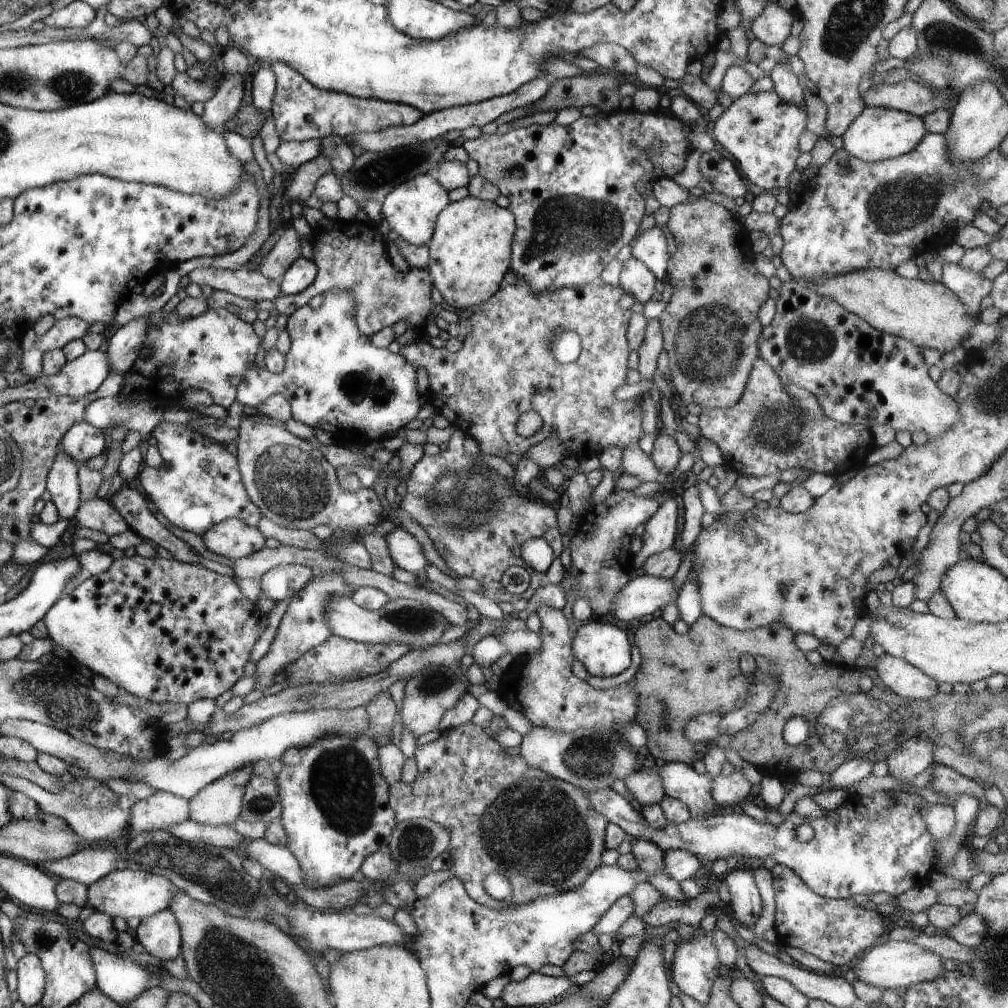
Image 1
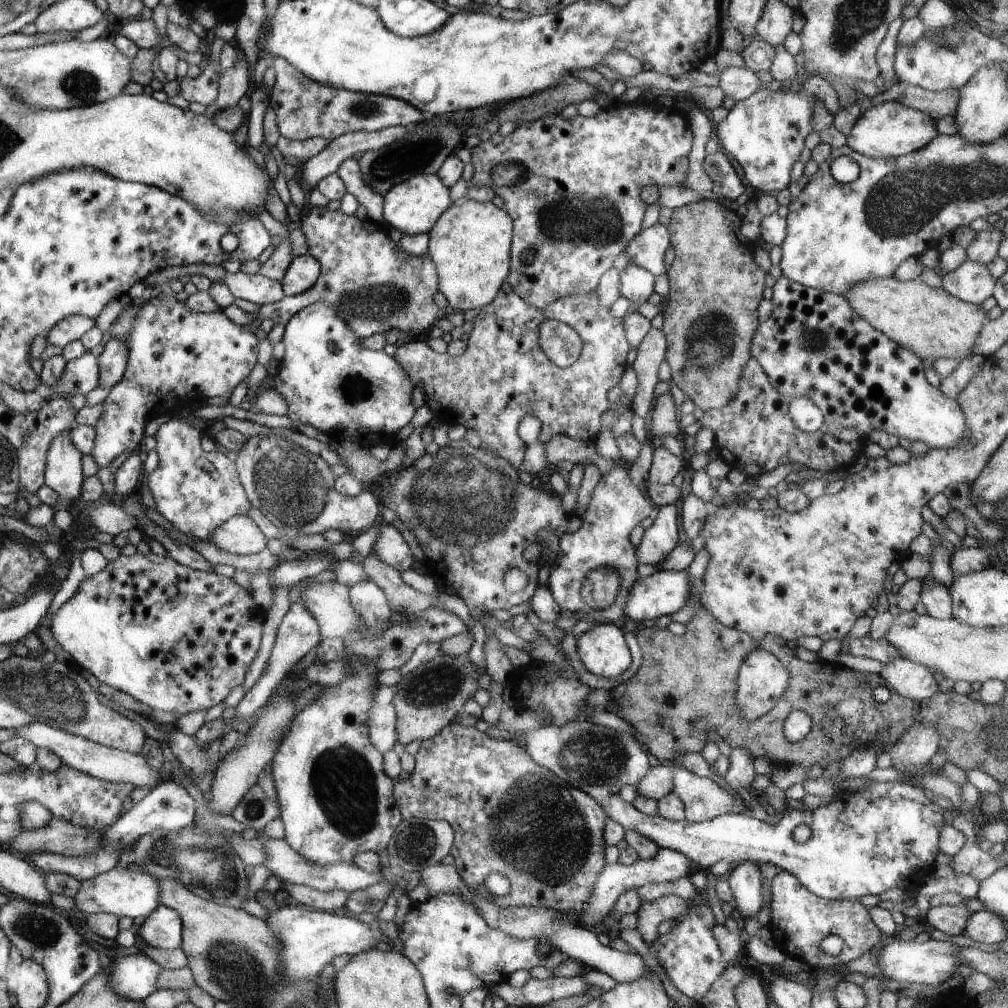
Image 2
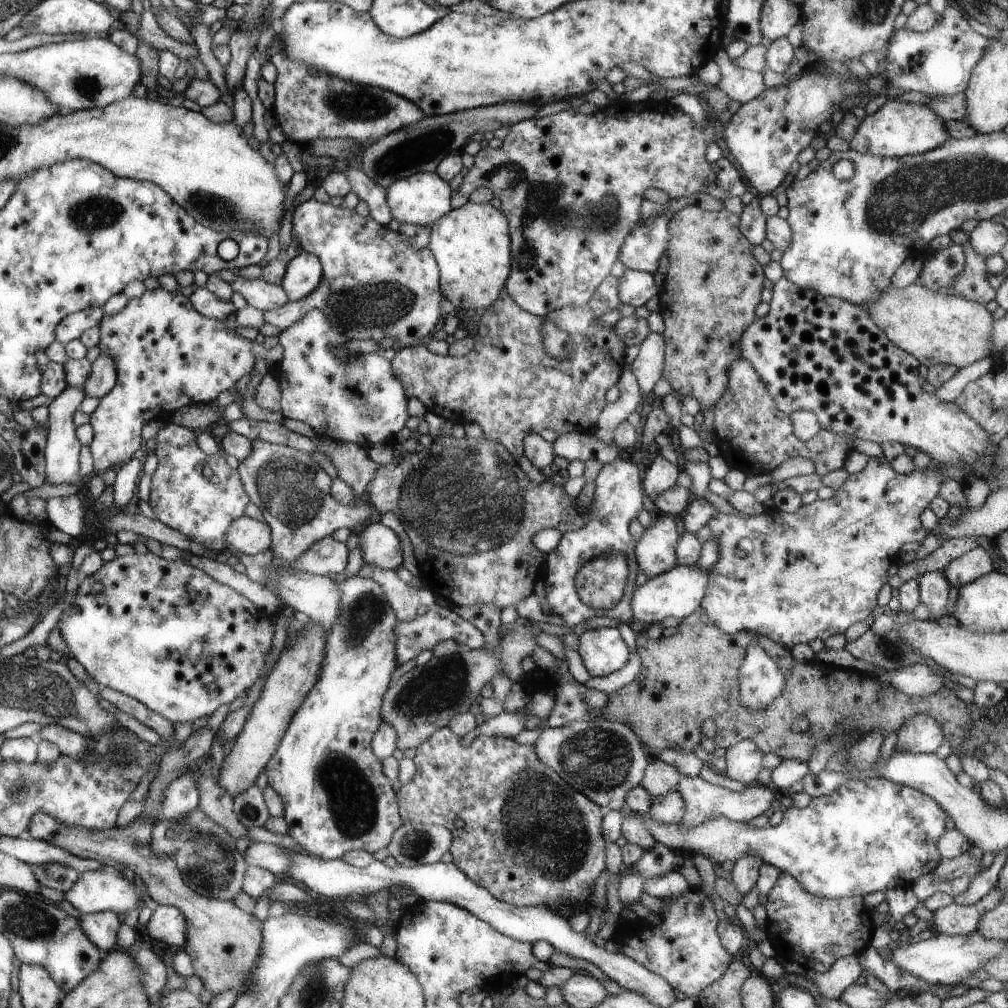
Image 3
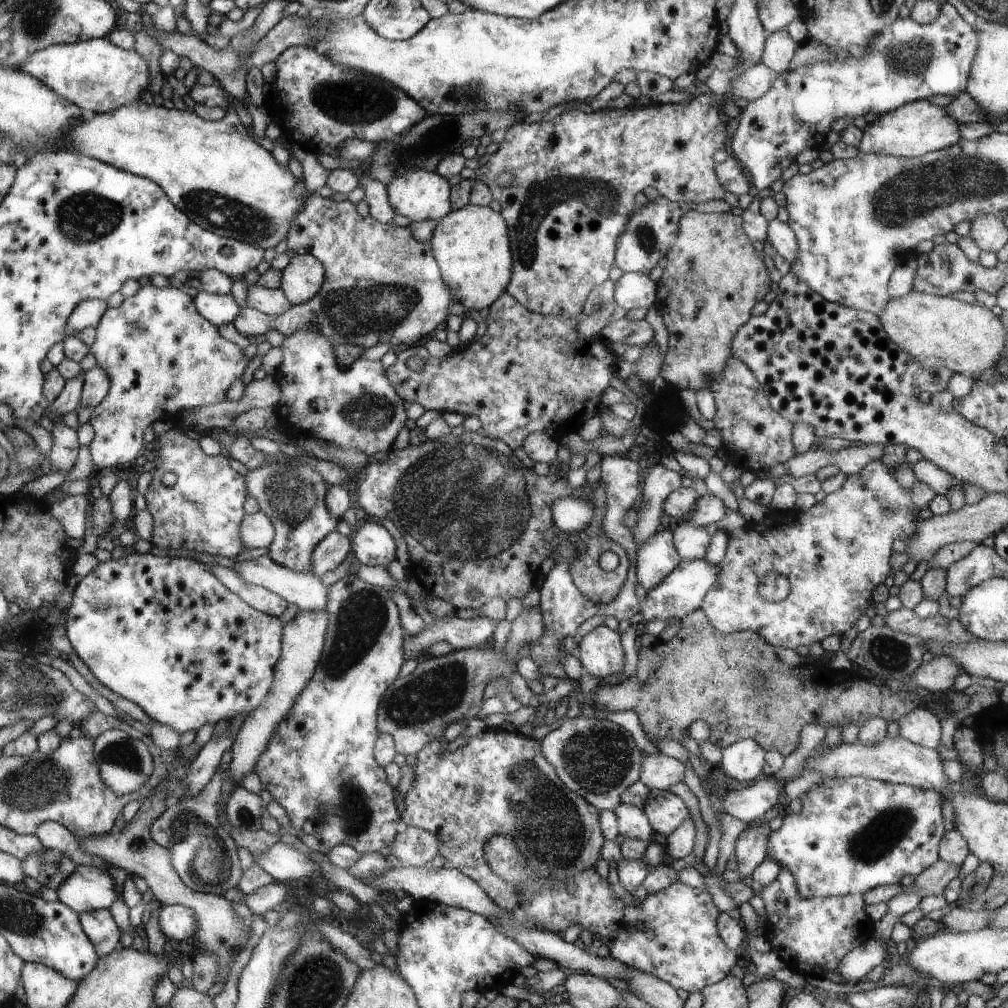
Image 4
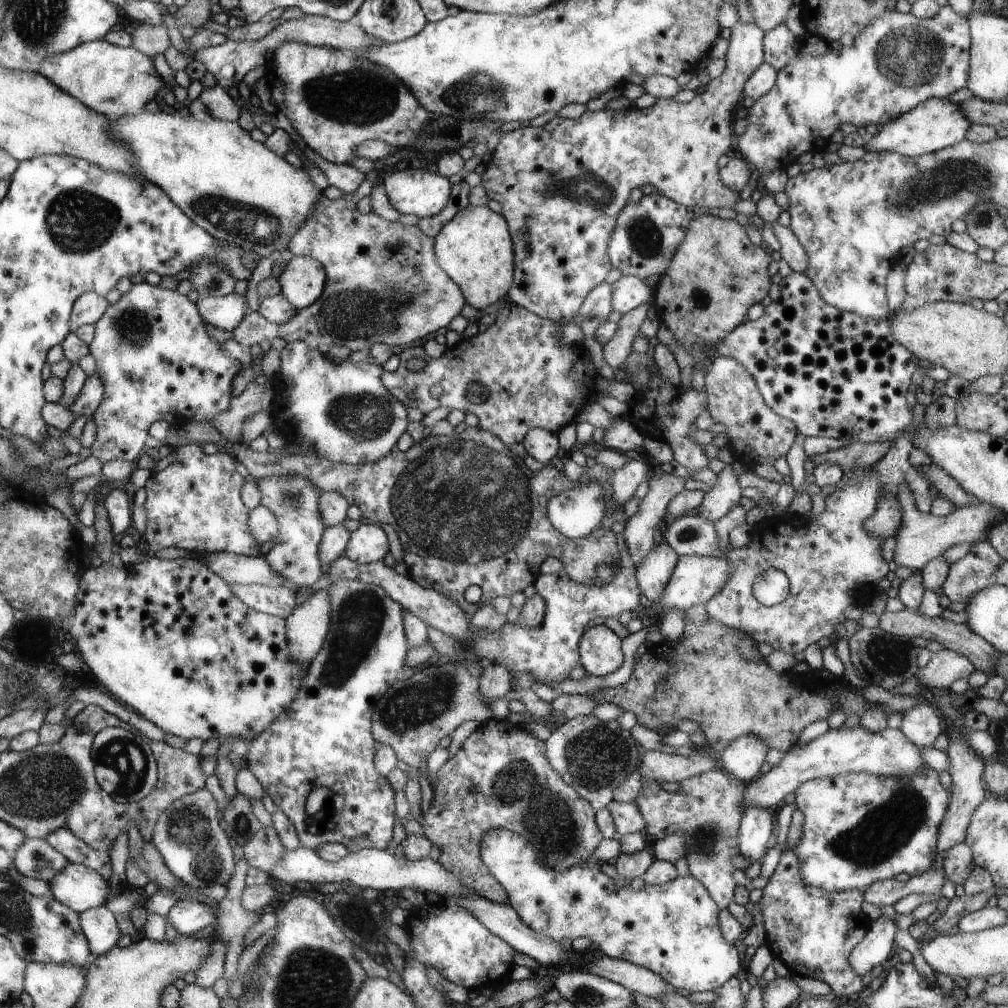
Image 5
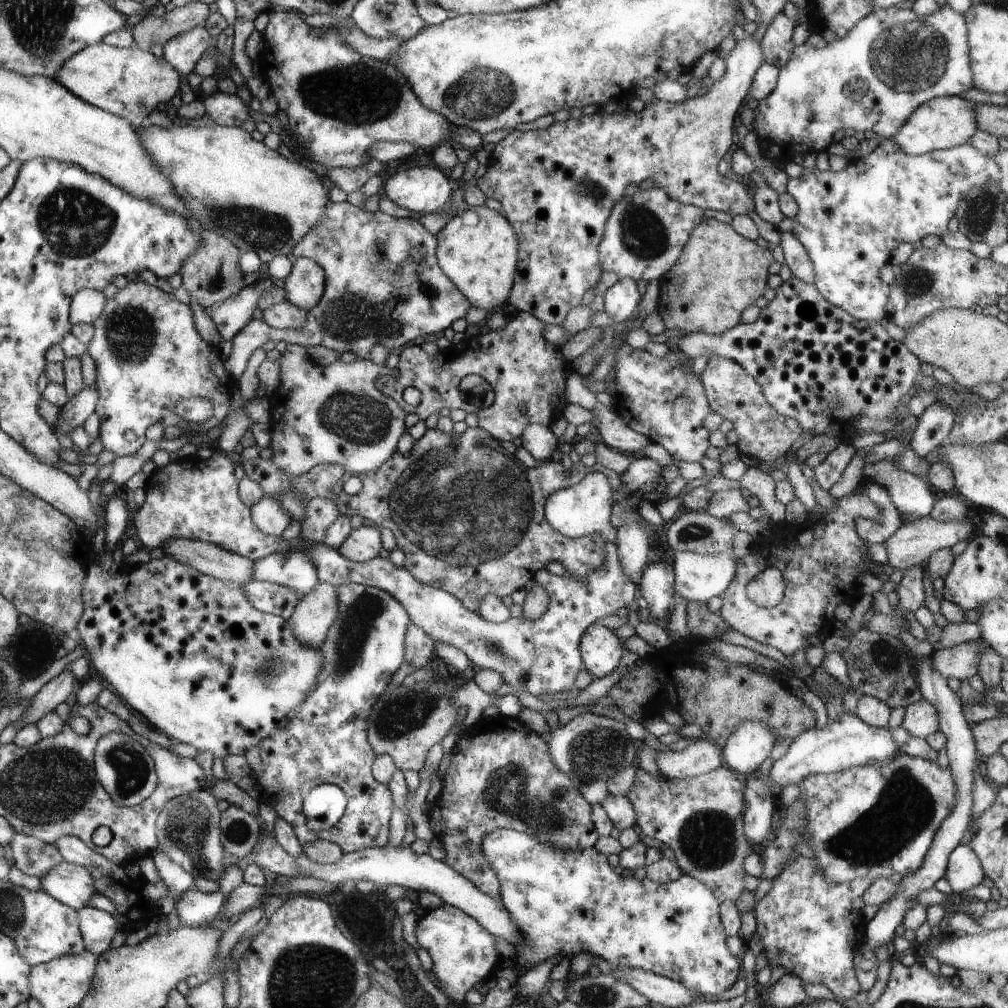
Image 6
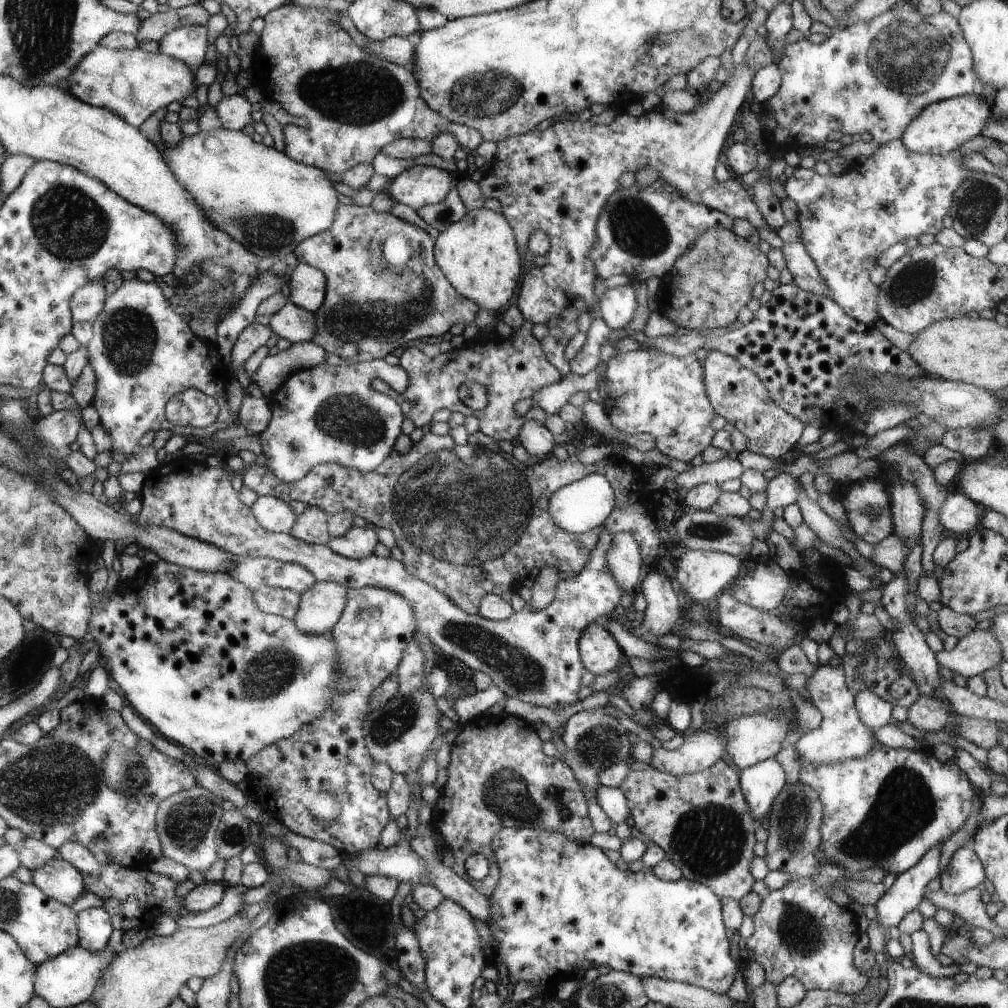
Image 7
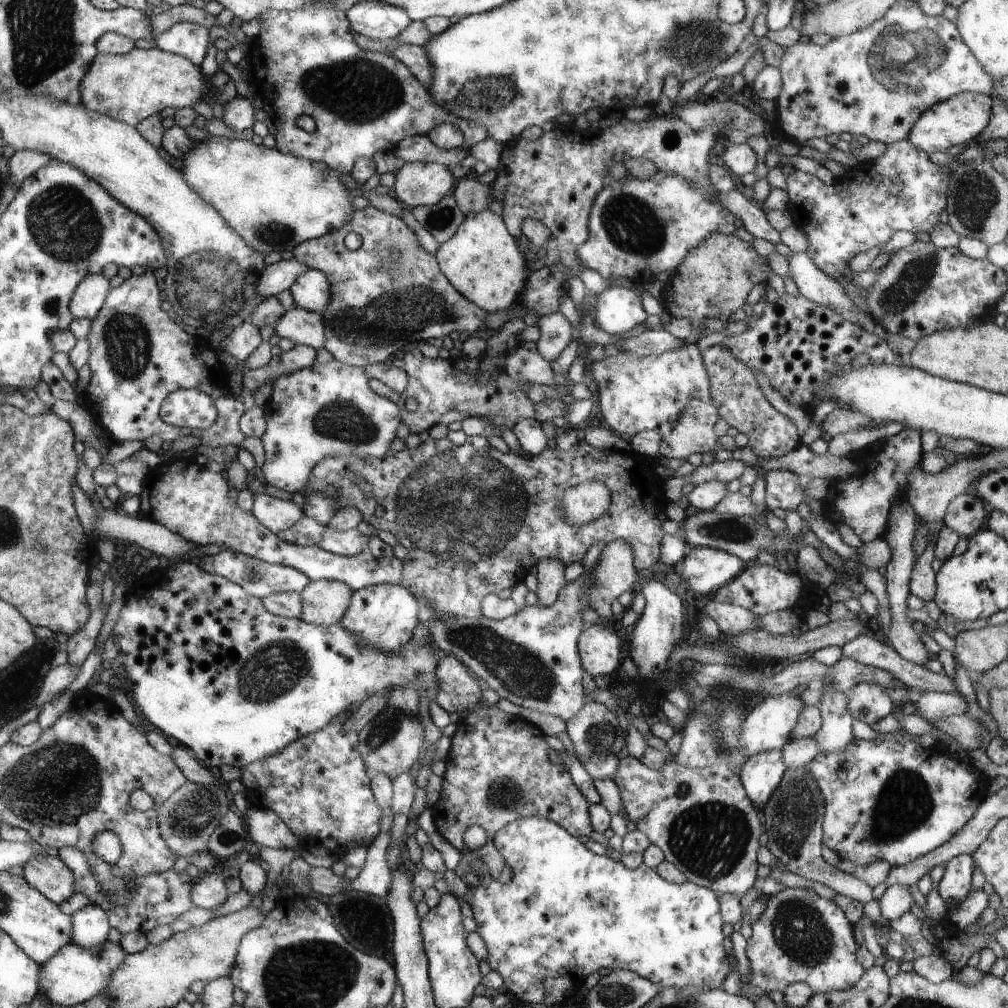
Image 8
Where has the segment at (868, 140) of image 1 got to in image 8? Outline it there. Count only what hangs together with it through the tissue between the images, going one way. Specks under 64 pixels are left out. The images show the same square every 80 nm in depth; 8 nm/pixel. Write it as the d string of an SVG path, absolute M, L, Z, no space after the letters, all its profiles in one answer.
M960 93L948 100L927 108L912 126L908 141L926 154L934 151L945 152L956 144L965 144L976 138L988 126L993 107L993 98L987 94Z

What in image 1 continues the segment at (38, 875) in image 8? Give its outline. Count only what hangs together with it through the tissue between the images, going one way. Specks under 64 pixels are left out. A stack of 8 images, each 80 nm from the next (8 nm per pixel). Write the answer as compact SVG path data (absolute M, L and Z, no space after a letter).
M116 868L106 876L87 886L86 907L102 911L111 917L122 916L128 919L136 916L140 919L151 917L161 910L170 909L174 904L179 888L170 880L146 871L133 871L128 868Z

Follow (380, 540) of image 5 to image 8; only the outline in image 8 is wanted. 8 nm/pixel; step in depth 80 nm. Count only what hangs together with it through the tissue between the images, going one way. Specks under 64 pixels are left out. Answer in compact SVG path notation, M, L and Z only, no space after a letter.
M326 526L320 540L314 544L319 549L331 552L335 555L354 556L365 551L369 537L360 534L356 528L349 530L336 530Z

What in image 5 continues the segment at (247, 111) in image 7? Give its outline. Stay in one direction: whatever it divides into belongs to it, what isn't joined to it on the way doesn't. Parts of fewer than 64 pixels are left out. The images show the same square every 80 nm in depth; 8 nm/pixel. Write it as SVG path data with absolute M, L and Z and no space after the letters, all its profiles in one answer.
M217 84L213 88L202 89L198 99L210 111L212 118L228 122L238 121L242 104L231 99L226 88Z

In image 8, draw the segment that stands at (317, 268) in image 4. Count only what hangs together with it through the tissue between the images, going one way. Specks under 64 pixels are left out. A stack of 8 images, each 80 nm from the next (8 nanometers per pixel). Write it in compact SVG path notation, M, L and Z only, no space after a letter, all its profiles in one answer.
M308 269L289 288L295 306L322 314L332 302L332 286L323 271Z

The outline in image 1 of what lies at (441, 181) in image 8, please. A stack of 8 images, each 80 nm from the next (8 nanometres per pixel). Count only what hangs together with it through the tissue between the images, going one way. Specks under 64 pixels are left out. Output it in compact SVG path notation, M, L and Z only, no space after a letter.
M424 173L393 188L381 203L386 228L395 230L400 238L408 242L423 245L433 237L438 216L450 205L450 200L446 188L430 173Z

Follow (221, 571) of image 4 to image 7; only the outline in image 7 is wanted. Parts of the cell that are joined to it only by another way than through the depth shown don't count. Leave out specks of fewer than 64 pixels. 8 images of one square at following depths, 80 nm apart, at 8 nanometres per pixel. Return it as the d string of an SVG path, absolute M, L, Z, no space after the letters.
M261 587L253 592L256 606L268 614L279 614L281 617L293 619L299 609L300 595L288 589Z

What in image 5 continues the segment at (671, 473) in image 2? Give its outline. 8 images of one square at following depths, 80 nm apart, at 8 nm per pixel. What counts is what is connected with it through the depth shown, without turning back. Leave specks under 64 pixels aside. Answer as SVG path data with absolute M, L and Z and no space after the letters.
M660 472L659 475L653 474L649 481L649 492L647 492L647 495L640 502L638 512L629 518L627 523L618 527L618 529L624 532L627 551L636 567L654 548L654 542L656 542L656 538L654 538L654 527L660 520L665 521L668 503L684 489L685 480L683 477L668 475L664 472Z

